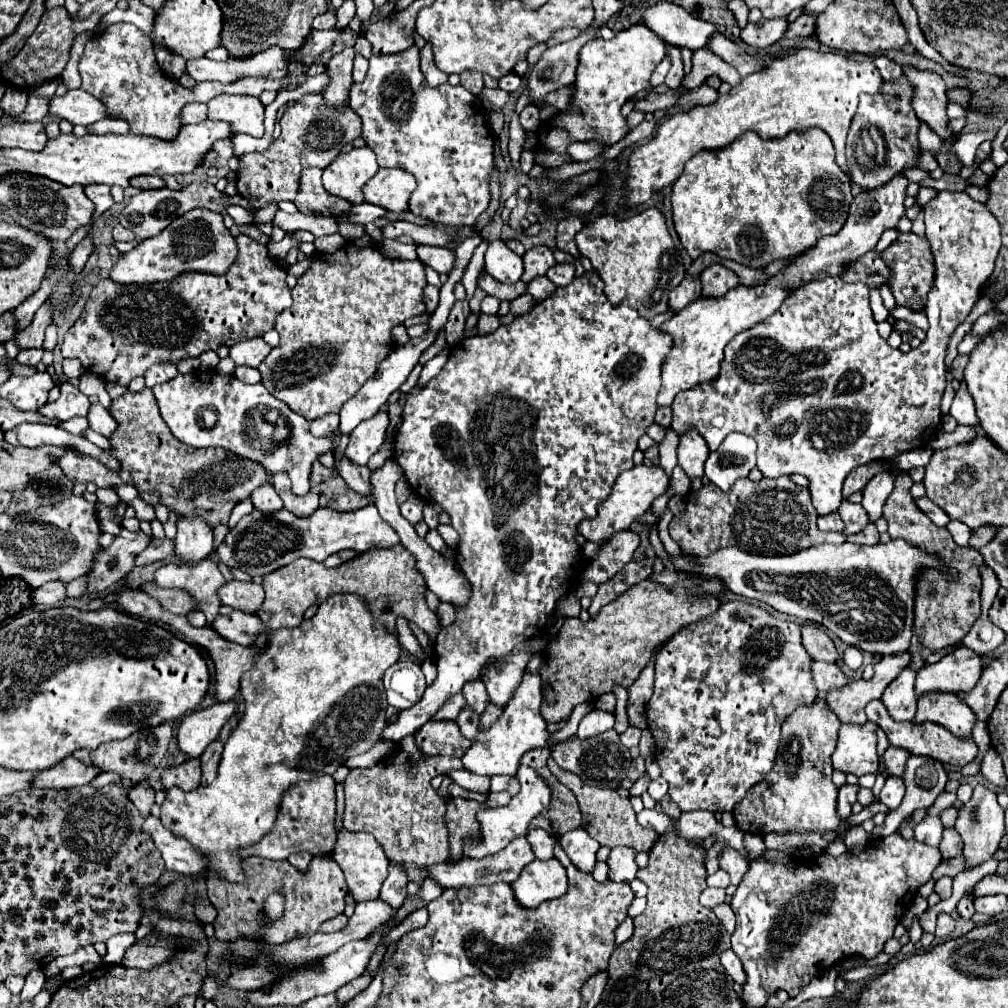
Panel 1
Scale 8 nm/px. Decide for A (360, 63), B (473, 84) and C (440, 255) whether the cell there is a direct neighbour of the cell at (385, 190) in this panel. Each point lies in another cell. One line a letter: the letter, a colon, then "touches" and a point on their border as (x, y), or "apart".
A: apart
B: apart
C: apart

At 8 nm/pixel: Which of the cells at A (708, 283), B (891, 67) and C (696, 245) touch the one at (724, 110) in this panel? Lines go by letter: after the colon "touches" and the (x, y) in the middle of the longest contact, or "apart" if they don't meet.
A: apart
B: touches (878, 70)
C: touches (773, 138)

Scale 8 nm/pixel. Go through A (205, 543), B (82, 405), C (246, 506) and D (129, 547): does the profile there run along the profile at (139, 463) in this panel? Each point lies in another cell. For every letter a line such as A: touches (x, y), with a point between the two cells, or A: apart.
A: touches (199, 517)
B: apart
C: touches (234, 506)
D: apart

